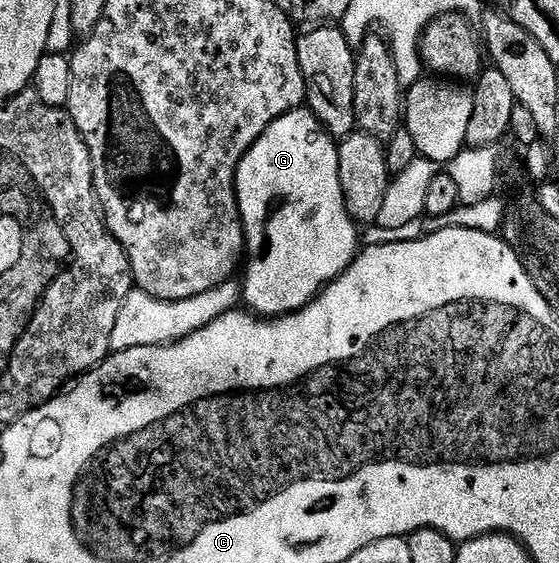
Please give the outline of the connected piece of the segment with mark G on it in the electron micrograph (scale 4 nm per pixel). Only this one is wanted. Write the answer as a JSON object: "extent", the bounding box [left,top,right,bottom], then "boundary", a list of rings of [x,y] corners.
{"extent":[234,108,360,319],"boundary":[[[309,108],[294,109],[280,119],[276,119],[264,131],[264,135],[260,135],[260,139],[256,139],[256,143],[252,143],[252,147],[244,155],[244,159],[240,159],[240,167],[236,171],[236,179],[234,180],[234,194],[238,197],[238,210],[246,236],[244,254],[246,278],[241,278],[240,281],[240,297],[244,305],[246,301],[245,308],[249,312],[263,319],[283,317],[285,313],[295,313],[298,309],[302,309],[309,301],[313,301],[331,281],[335,281],[353,263],[360,252],[360,244],[358,245],[359,226],[350,217],[348,207],[344,203],[344,191],[340,187],[338,145],[335,138],[331,137],[321,123],[314,118],[314,114],[310,112]]]}

